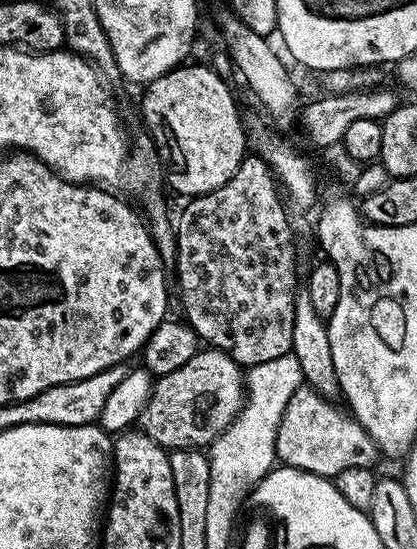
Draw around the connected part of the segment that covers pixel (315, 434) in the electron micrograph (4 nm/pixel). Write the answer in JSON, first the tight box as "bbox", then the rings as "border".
{"bbox":[275,384,380,480],"border":[[[306,384],[293,392],[293,400],[289,400],[285,416],[281,416],[281,424],[277,428],[275,457],[282,465],[331,480],[337,472],[345,472],[345,468],[374,467],[375,461],[380,461],[379,449],[365,428],[361,428],[359,421],[346,409],[338,410],[335,405],[332,399],[322,398]]]}

